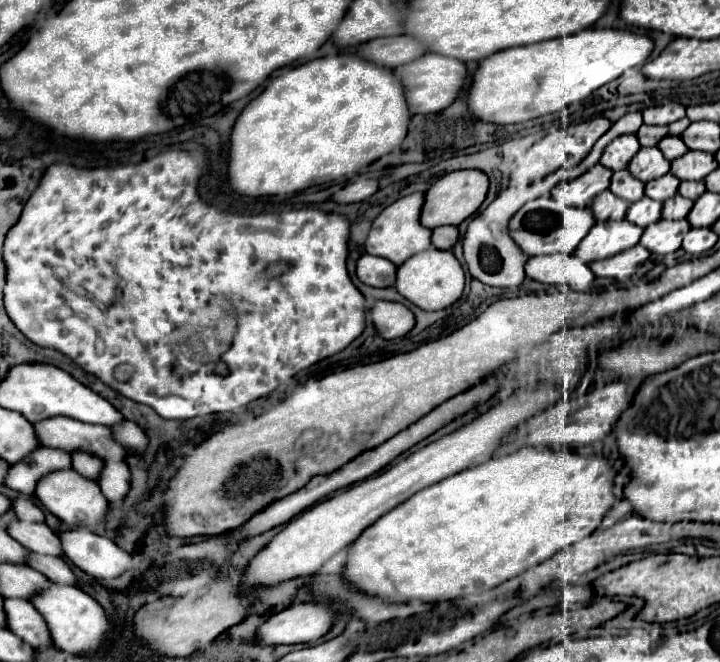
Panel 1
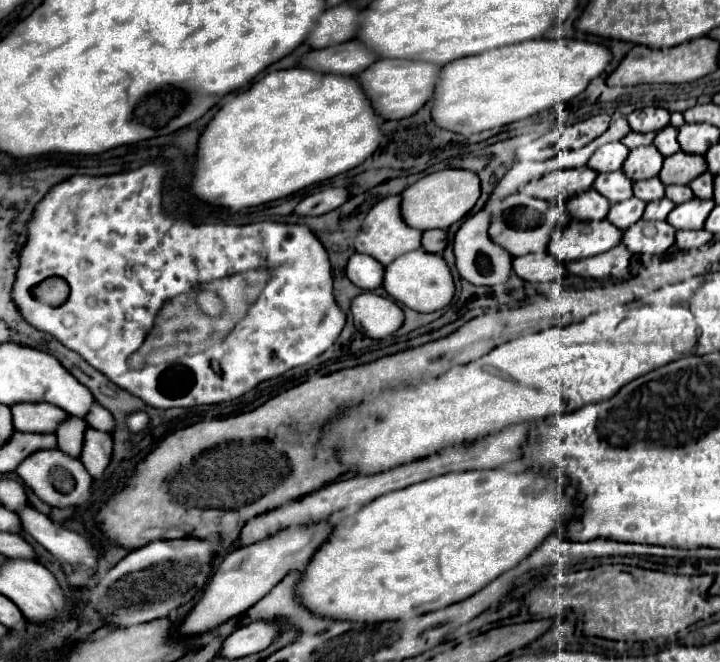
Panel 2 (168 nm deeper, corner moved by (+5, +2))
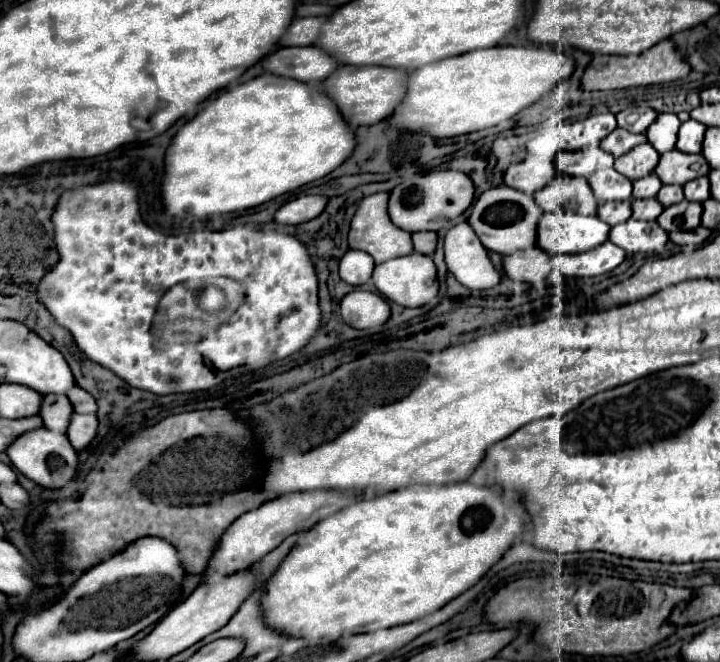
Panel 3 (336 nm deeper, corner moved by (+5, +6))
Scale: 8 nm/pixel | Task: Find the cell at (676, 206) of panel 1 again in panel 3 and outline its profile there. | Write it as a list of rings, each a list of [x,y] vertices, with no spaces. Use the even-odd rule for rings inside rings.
[[[657,198],[649,200],[633,200],[633,218],[637,220],[655,220],[661,214],[663,206]]]

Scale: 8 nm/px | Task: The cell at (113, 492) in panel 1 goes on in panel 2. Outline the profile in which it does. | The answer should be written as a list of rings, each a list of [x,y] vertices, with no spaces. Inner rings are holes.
[[[95,428],[85,430],[81,462],[93,478],[97,478],[105,472],[105,468],[111,460],[111,452],[113,452],[113,440],[111,440],[109,432],[101,432]]]

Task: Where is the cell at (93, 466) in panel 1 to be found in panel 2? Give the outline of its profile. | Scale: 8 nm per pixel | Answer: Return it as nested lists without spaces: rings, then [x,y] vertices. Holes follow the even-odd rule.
[[[69,416],[69,422],[63,422],[57,428],[57,446],[59,450],[63,450],[65,454],[79,458],[81,454],[81,446],[83,446],[83,434],[85,434],[85,420],[83,418],[73,418]]]

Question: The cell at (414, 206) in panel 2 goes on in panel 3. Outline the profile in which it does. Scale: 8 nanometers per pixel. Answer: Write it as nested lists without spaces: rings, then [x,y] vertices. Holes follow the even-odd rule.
[[[437,170],[427,174],[417,174],[391,190],[389,216],[391,222],[407,232],[435,230],[439,232],[445,224],[459,218],[473,202],[473,182],[465,172],[459,170]]]

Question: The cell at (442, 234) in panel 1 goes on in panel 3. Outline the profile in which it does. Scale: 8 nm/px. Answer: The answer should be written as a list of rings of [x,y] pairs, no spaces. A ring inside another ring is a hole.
[[[415,232],[413,246],[415,246],[415,252],[431,256],[437,248],[437,232]]]

